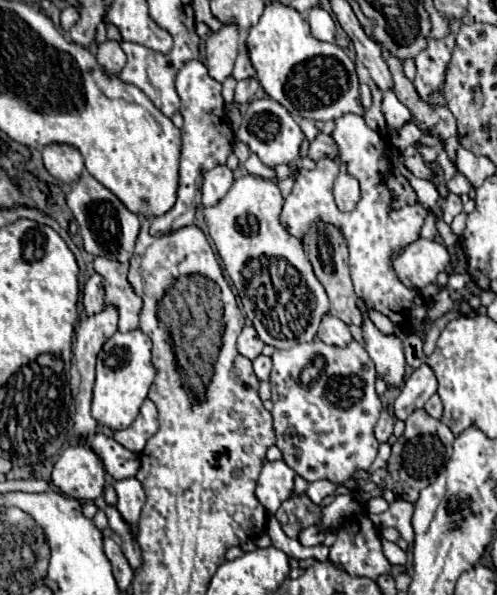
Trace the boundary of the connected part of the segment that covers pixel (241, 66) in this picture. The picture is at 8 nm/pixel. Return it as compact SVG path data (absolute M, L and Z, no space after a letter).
M242 47L240 53L238 53L238 59L236 59L236 65L234 65L232 77L240 81L240 79L248 79L248 77L252 77L252 75L256 75L256 71L254 71L254 67L252 67L252 63L250 63L248 49Z

